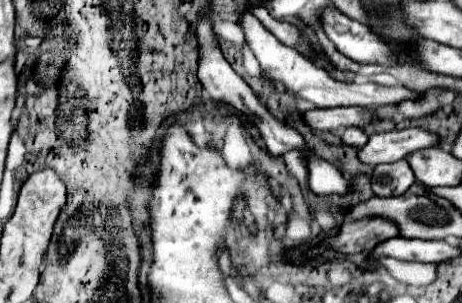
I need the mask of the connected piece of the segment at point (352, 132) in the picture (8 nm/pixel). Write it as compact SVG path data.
M350 127L342 133L342 143L350 147L362 147L368 141L368 135L360 127Z

